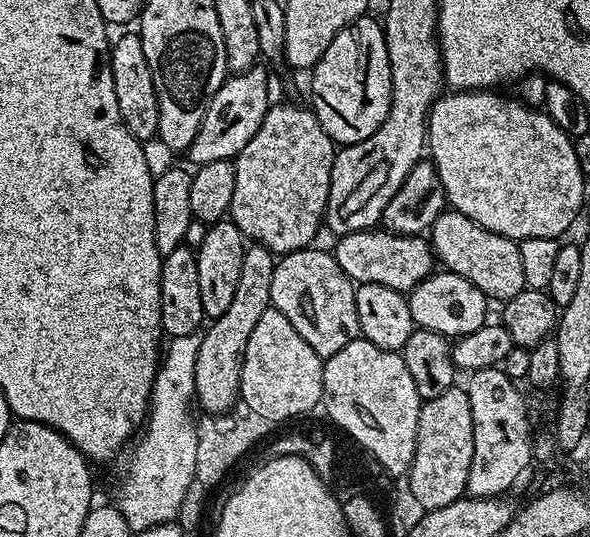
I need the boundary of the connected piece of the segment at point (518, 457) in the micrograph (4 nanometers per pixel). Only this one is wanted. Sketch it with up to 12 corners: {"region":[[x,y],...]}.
{"region":[[500,367],[467,376],[467,494],[508,493],[533,462],[528,403]]}

